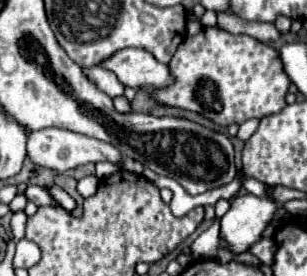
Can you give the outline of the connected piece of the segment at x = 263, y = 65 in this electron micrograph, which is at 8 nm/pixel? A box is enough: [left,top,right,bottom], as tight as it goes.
[149,26,291,126]

